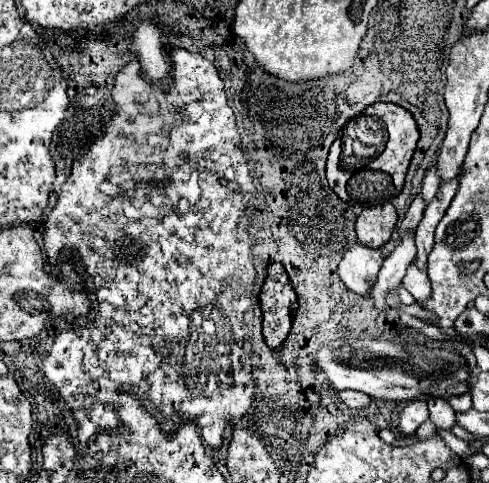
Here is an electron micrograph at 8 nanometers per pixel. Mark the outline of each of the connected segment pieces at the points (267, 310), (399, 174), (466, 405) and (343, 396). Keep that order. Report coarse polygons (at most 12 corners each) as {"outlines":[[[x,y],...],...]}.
{"outlines":[[[280,262],[260,290],[262,334],[278,350],[292,326],[296,292]],[[370,104],[334,140],[326,176],[350,204],[402,192],[418,126]],[[470,394],[450,398],[454,412],[468,412],[472,408]],[[356,390],[338,392],[338,400],[354,412],[372,402]]]}

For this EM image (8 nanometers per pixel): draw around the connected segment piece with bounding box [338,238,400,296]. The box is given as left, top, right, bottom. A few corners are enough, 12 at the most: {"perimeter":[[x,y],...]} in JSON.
{"perimeter":[[400,238],[376,250],[356,242],[338,264],[340,280],[366,296]]}

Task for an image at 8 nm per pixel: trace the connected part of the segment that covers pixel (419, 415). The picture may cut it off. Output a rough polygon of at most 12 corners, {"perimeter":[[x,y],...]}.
{"perimeter":[[424,400],[410,402],[400,412],[400,432],[414,434],[428,420]]}

